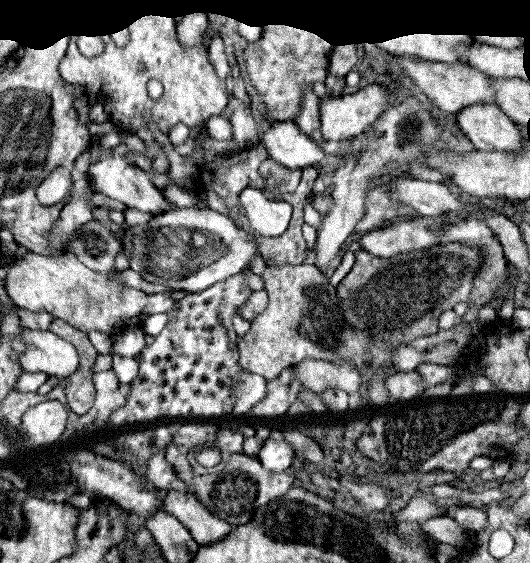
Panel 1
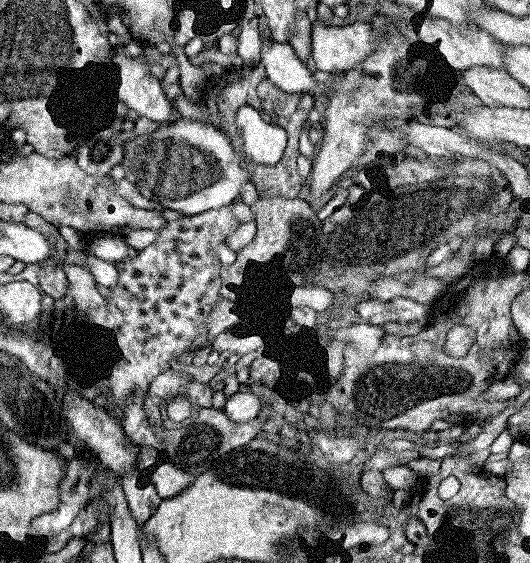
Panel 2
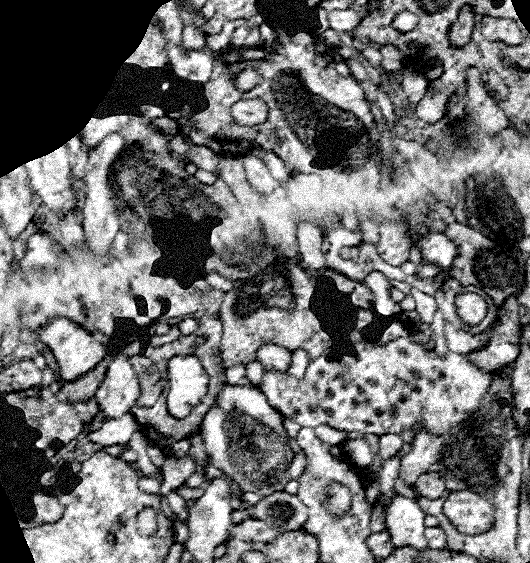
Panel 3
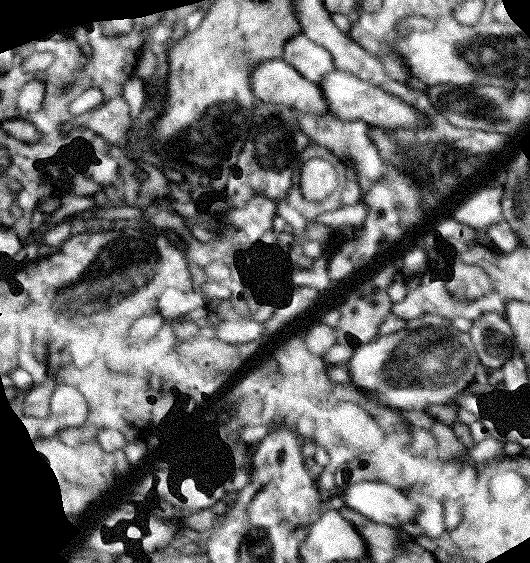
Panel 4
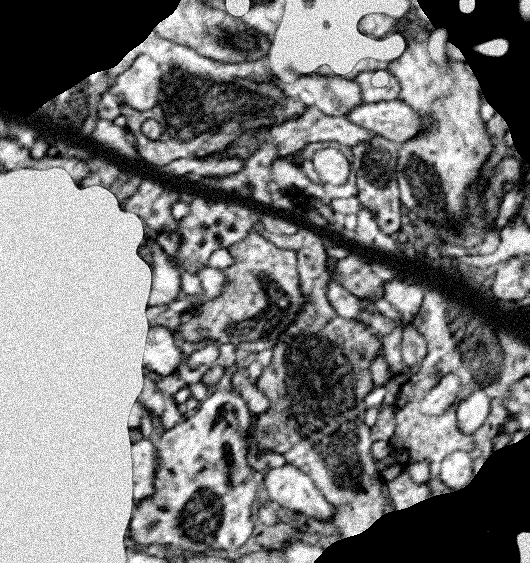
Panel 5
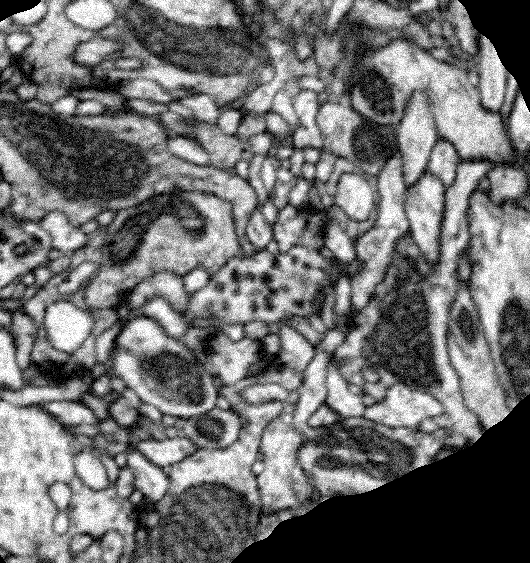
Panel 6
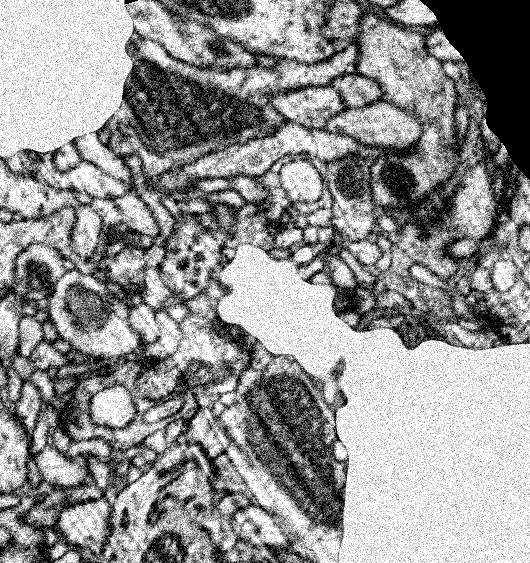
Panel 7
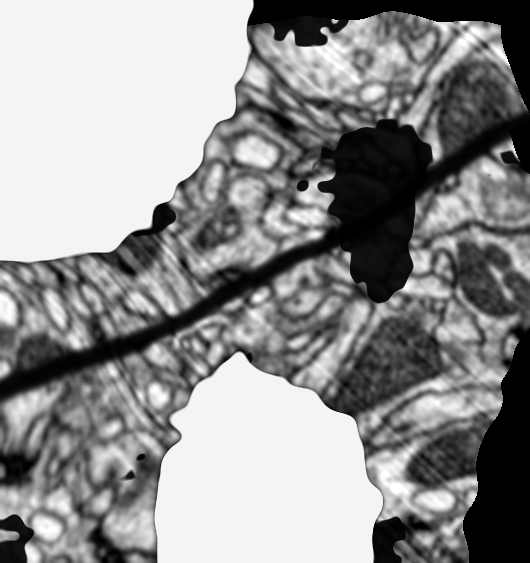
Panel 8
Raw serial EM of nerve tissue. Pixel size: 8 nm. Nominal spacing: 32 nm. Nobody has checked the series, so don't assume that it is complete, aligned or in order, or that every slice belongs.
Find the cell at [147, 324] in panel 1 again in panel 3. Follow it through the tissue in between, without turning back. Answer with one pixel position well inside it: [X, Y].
[326, 433]

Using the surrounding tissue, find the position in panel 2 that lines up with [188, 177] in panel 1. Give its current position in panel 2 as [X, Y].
[194, 87]

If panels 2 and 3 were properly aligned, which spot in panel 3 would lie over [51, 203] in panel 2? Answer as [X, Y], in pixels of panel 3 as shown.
[353, 518]

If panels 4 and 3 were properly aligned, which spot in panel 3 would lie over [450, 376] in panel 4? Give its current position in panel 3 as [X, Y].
[243, 470]

